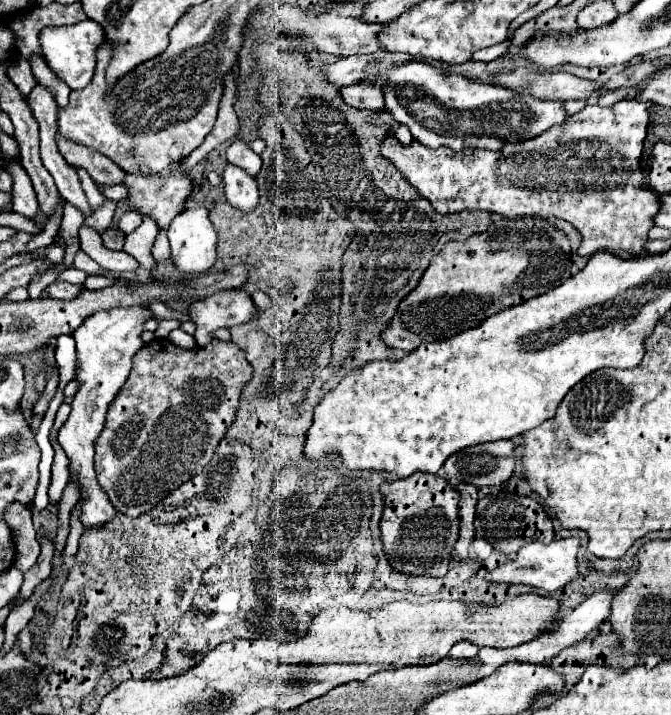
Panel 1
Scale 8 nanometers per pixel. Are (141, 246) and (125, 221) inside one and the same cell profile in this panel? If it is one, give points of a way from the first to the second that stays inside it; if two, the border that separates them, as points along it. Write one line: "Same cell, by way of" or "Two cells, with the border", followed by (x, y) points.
Two cells, with the border (125, 235), (131, 234), (134, 230), (136, 230), (136, 228), (138, 228), (138, 226), (140, 226), (140, 224), (142, 224), (142, 215)

